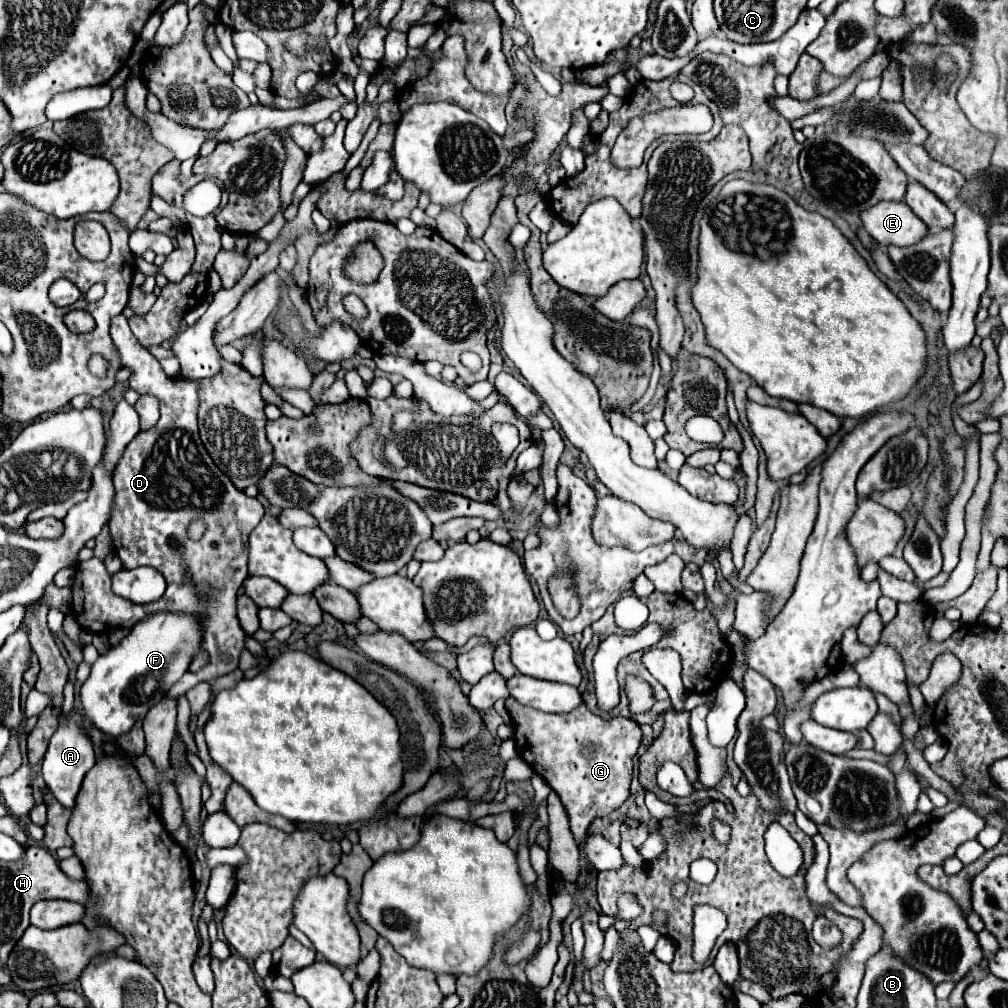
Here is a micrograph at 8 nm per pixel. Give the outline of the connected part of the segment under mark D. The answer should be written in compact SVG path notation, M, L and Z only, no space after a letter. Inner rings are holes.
M124 315L112 319L110 337L120 351L122 365L132 369L130 389L150 393L160 401L158 423L130 441L114 471L116 495L108 521L110 535L124 567L154 567L164 575L168 587L162 599L144 605L122 597L86 597L86 589L78 587L82 589L84 603L74 603L74 617L82 629L104 633L116 627L132 627L160 609L200 615L204 627L202 645L210 653L210 663L194 675L186 673L168 693L176 697L184 695L196 683L232 673L238 667L246 633L236 617L236 597L248 575L248 535L260 523L264 507L258 499L250 499L244 491L238 491L204 451L198 435L198 383L166 379L160 363L138 343ZM200 511L206 511L208 531L204 539L192 541L186 537L186 527L192 519L200 517Z

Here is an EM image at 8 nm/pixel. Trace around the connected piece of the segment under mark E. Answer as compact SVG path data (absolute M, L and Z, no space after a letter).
M880 201L878 205L862 211L860 217L866 231L880 247L914 245L930 233L926 223L922 223L904 201Z

